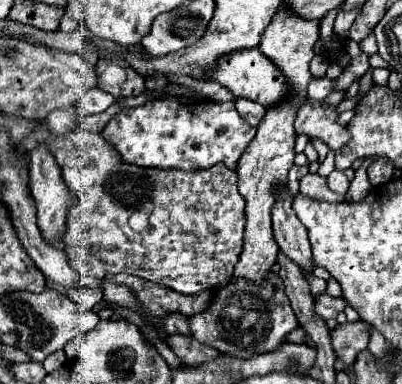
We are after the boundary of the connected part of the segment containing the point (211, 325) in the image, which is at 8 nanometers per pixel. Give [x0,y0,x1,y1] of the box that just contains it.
[190,270,298,358]

